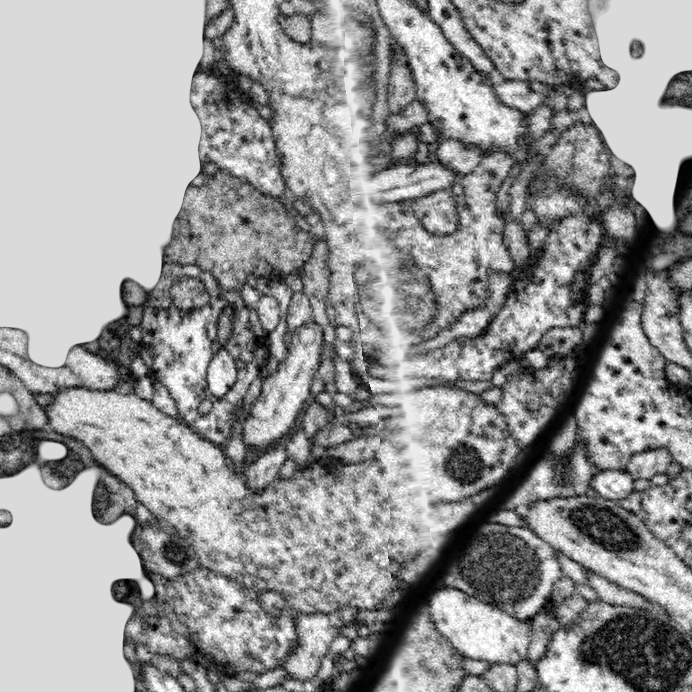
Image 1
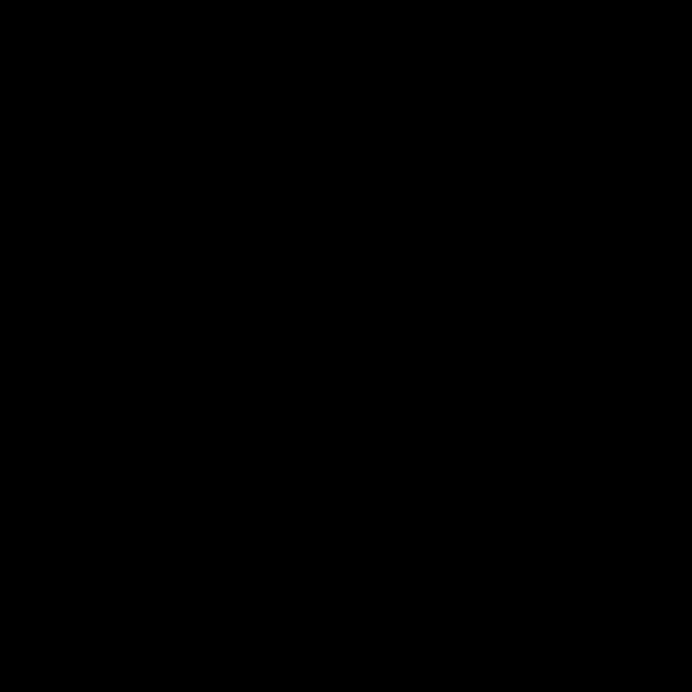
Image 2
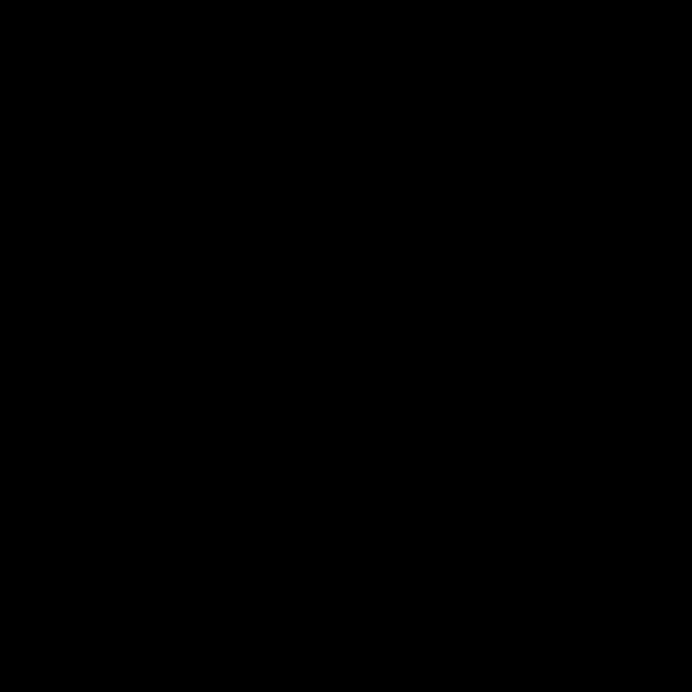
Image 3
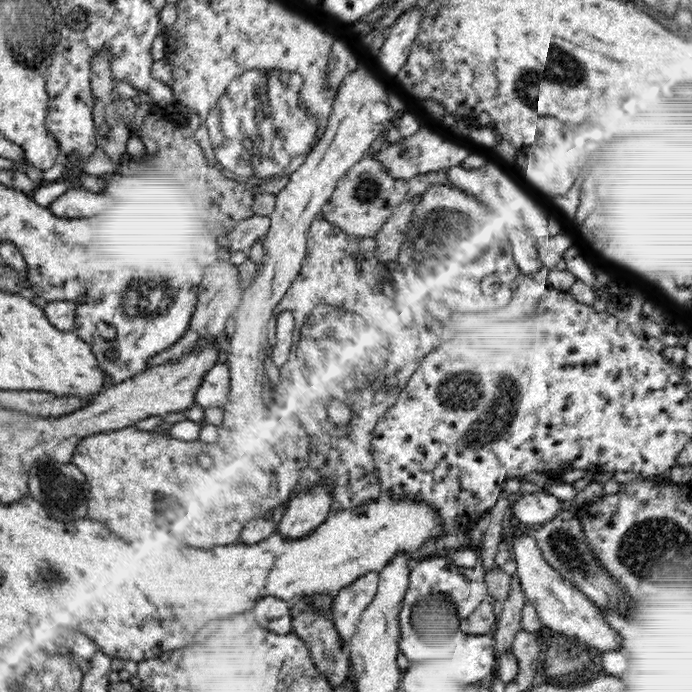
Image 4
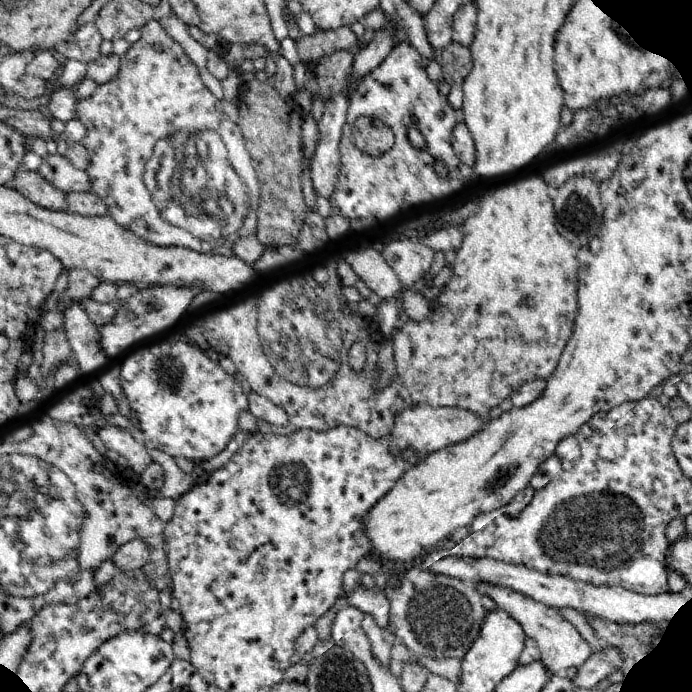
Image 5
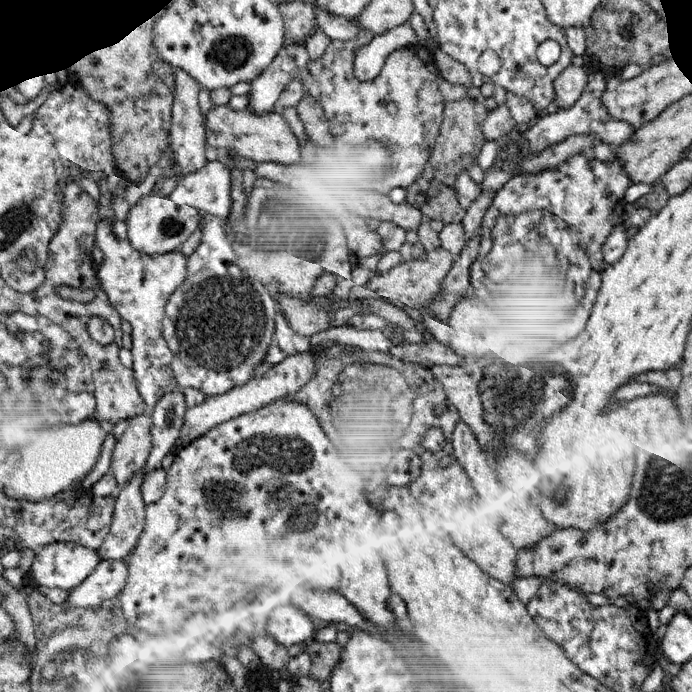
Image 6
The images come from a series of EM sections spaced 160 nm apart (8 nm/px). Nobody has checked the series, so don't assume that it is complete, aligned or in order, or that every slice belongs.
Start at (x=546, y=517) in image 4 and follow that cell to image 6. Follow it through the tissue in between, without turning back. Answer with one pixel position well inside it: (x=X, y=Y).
(x=286, y=626)

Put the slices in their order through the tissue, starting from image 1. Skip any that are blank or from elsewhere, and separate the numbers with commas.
1, 5, 4, 6

